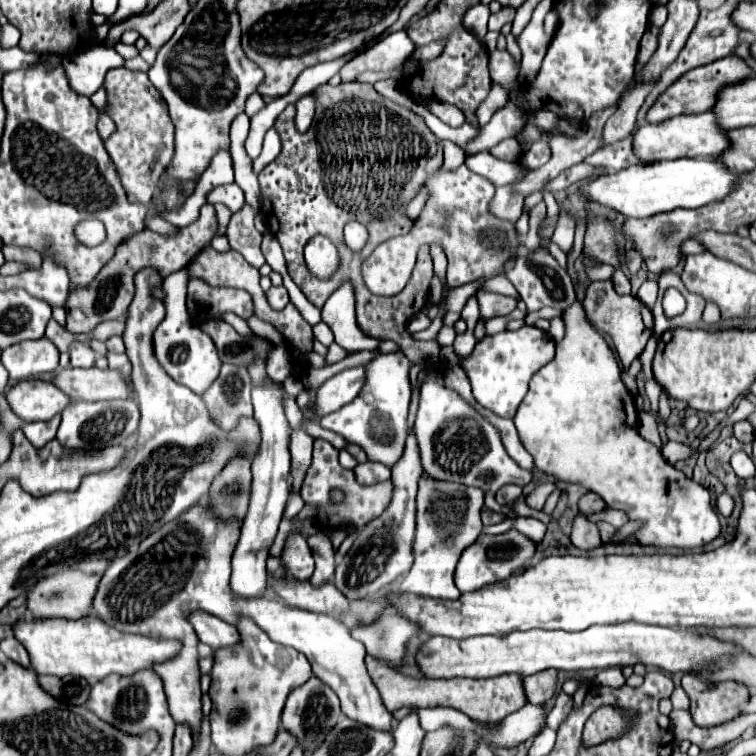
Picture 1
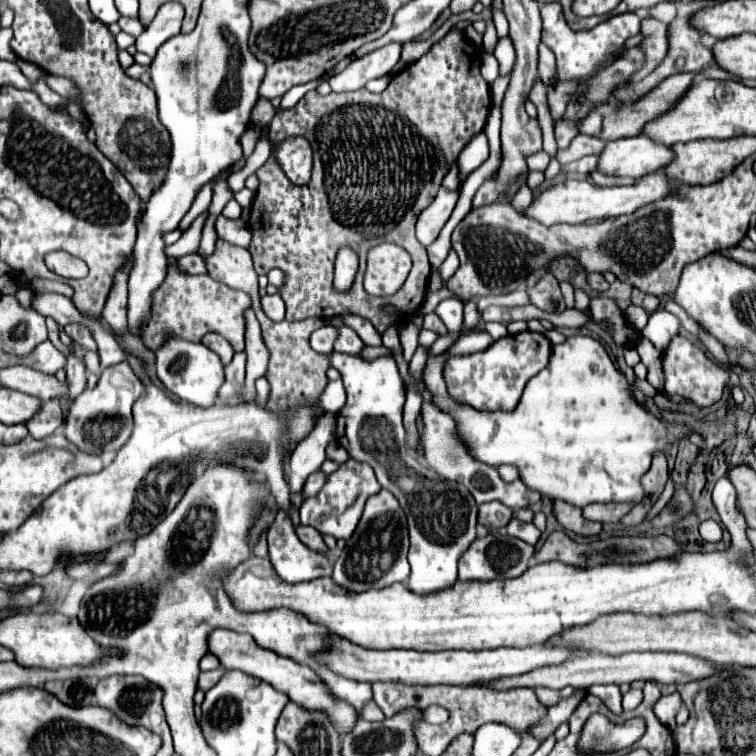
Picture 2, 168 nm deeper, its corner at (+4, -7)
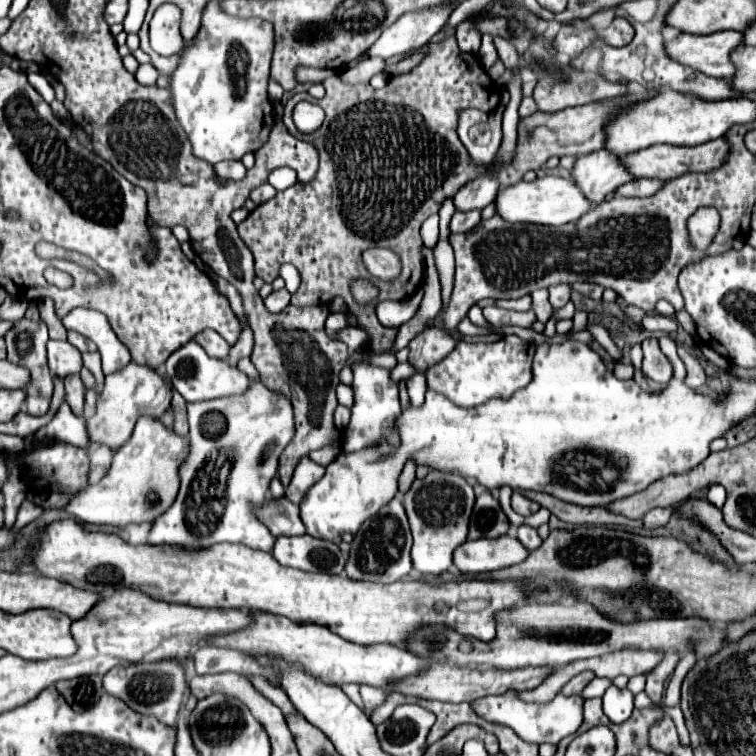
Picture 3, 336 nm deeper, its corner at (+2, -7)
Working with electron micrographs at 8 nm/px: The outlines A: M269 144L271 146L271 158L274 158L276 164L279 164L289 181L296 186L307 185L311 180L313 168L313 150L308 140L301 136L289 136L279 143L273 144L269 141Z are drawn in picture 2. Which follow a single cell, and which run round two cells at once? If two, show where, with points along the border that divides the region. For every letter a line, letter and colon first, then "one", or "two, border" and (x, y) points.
A: one

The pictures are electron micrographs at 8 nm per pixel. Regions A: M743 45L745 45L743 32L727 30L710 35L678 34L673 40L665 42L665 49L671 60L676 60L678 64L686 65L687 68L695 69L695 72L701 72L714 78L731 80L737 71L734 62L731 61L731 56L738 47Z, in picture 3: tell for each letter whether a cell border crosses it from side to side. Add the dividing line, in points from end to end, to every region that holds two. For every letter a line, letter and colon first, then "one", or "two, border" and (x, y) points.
A: one

